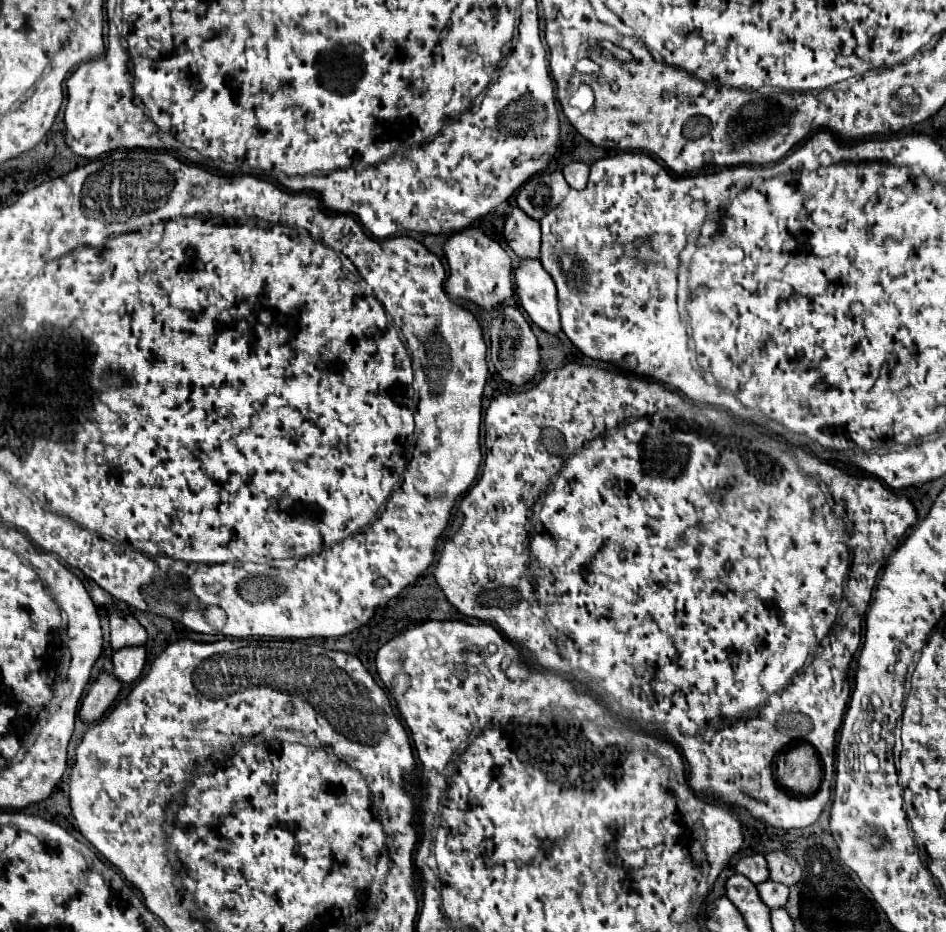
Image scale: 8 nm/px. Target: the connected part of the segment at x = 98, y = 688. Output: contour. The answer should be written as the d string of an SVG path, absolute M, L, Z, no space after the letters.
M100 673L100 677L90 685L90 691L82 701L80 719L88 723L98 721L114 703L120 689L122 689L122 683L112 673Z

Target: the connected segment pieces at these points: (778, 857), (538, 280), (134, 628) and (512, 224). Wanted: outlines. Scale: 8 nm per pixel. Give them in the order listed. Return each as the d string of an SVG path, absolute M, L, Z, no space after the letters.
M782 851L766 853L766 861L768 861L768 869L770 869L770 881L776 881L776 883L782 883L788 887L800 881L800 877L802 877L800 865L786 853L782 853Z
M520 259L514 269L516 295L530 319L548 333L560 331L556 285L538 259Z
M114 611L110 615L110 645L112 649L122 649L130 645L144 645L148 639L146 629L136 617Z
M514 205L506 217L504 237L518 257L540 255L540 223L522 213L518 205Z

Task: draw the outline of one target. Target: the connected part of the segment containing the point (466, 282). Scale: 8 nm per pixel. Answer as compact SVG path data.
M468 227L464 231L452 233L444 243L444 253L450 267L450 277L446 281L446 293L452 299L464 297L478 303L484 309L502 305L514 295L512 287L512 261L498 241L490 239L482 229Z

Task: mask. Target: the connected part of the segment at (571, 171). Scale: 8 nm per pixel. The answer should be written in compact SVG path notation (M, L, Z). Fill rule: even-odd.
M572 161L570 165L566 165L562 169L562 173L564 173L564 177L566 177L566 181L568 181L568 185L572 189L584 189L586 183L588 183L590 167L586 163L582 163L582 161Z

